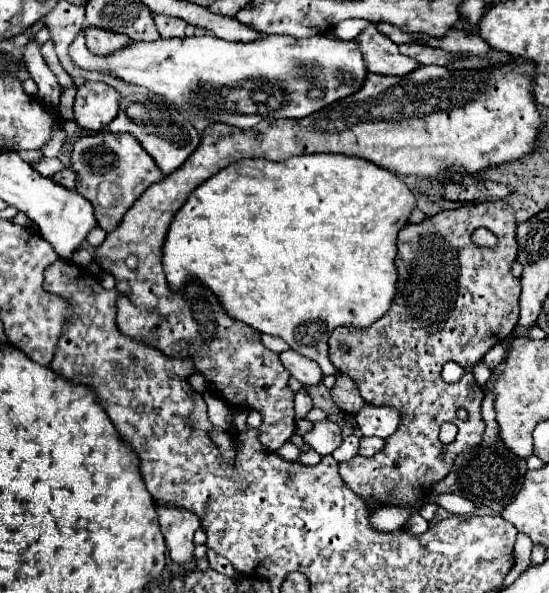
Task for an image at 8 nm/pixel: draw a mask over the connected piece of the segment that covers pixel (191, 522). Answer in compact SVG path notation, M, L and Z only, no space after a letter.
M159 504L157 512L171 560L183 568L191 568L195 550L193 534L199 528L197 518L193 518L193 514L189 514L187 510L165 510L165 506Z

